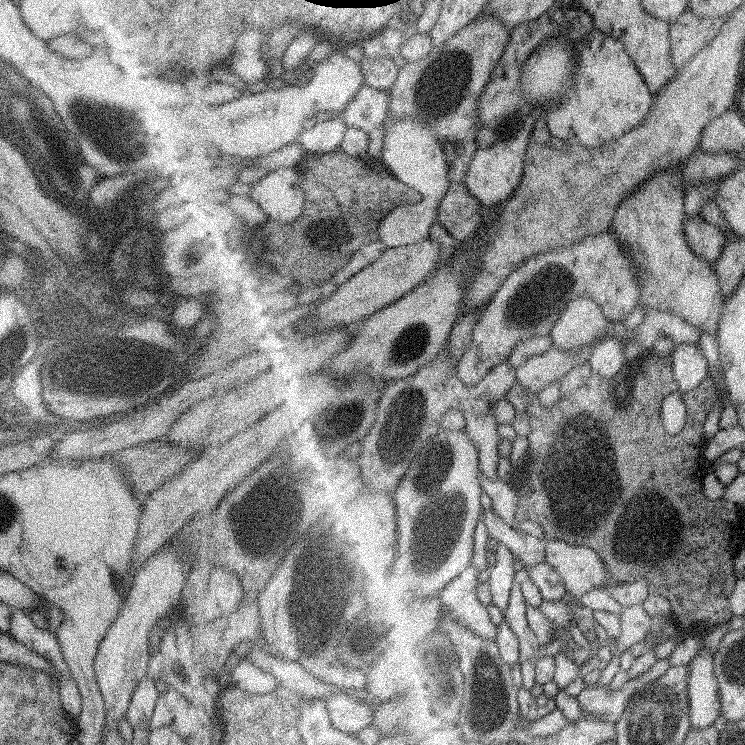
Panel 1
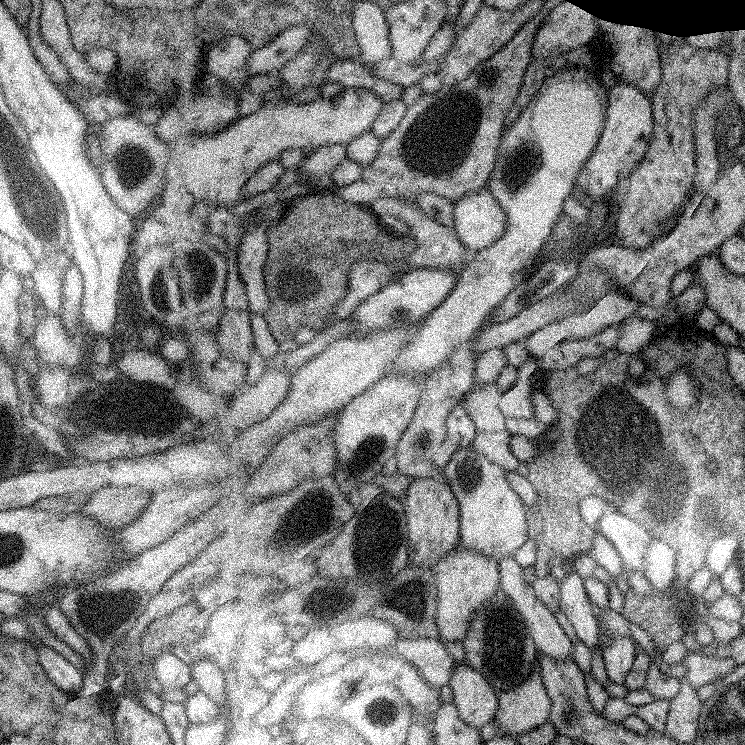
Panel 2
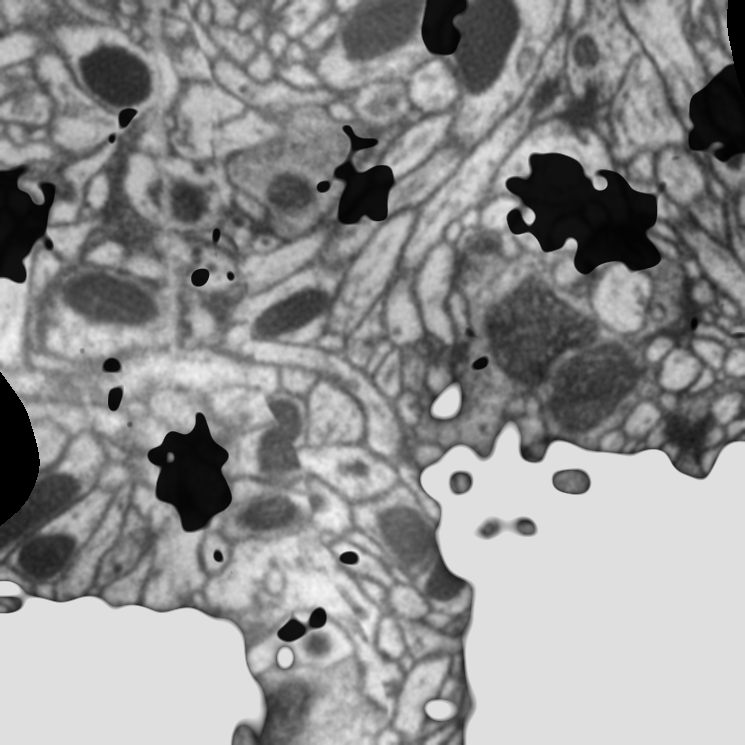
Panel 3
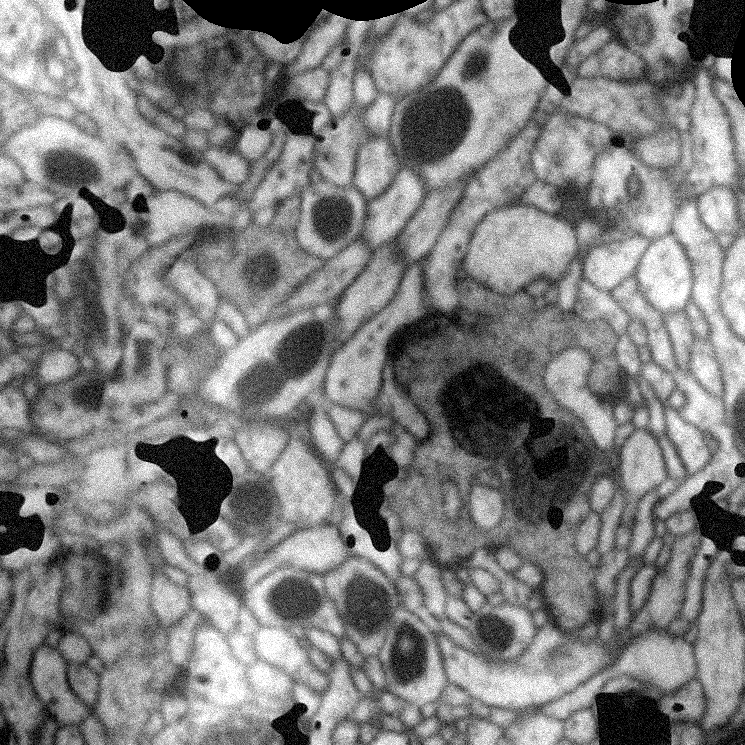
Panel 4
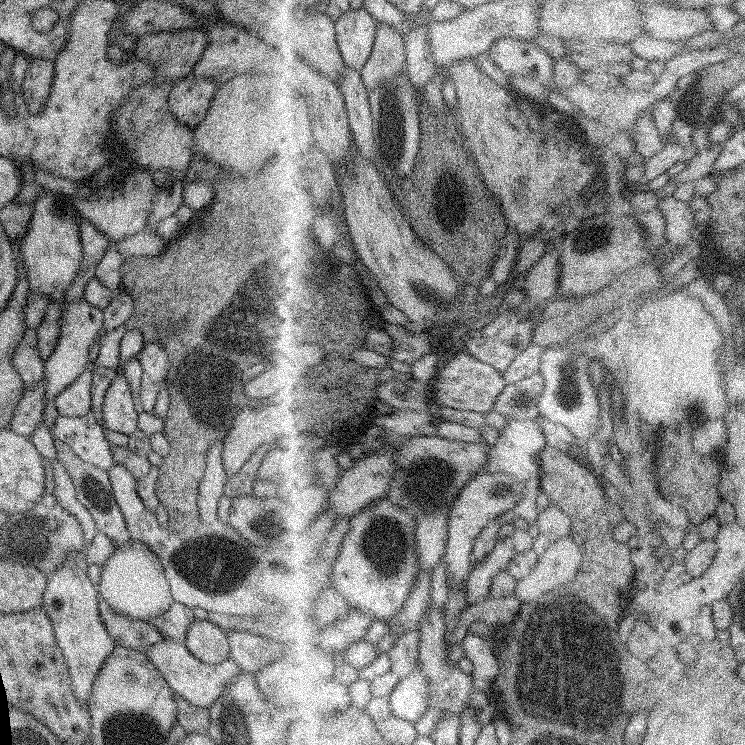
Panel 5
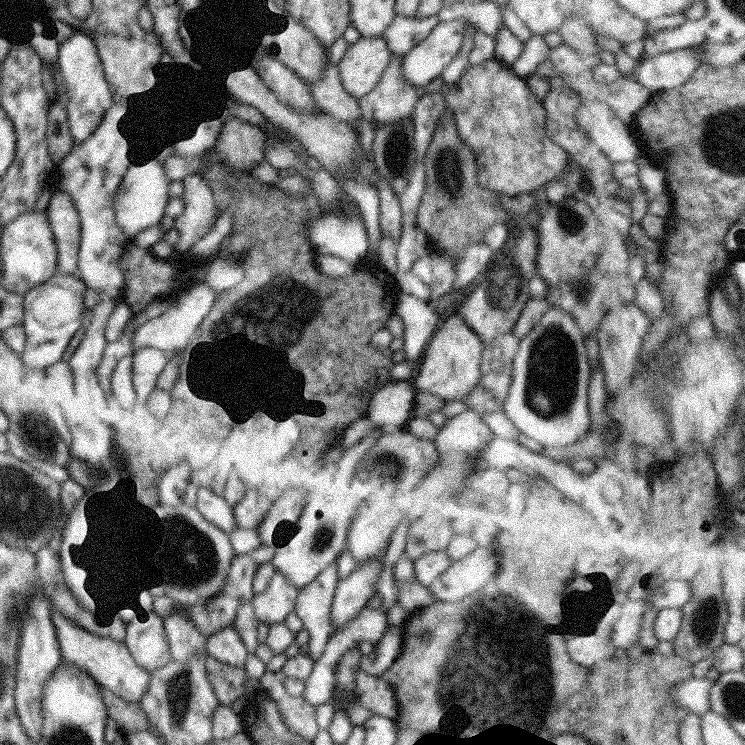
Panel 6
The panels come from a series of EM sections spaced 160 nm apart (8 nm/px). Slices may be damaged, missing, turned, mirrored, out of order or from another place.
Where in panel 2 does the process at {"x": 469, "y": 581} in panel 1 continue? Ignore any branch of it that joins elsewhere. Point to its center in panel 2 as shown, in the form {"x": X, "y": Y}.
{"x": 546, "y": 630}

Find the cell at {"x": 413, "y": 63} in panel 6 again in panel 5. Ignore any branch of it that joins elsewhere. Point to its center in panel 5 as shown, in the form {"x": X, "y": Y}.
{"x": 514, "y": 17}

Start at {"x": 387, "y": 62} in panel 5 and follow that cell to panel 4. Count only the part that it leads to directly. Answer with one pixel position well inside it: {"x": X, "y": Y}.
{"x": 336, "y": 150}

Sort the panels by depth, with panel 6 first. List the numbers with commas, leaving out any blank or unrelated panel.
6, 5, 4, 3, 2, 1

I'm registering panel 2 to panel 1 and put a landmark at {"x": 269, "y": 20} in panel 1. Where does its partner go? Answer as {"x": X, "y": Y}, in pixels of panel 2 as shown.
{"x": 263, "y": 39}

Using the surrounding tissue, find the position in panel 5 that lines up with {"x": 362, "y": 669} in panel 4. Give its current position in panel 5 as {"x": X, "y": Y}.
{"x": 446, "y": 575}

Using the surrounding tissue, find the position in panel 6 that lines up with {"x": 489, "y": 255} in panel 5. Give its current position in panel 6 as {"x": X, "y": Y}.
{"x": 496, "y": 208}

